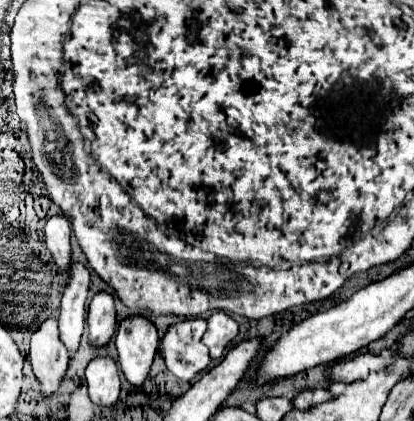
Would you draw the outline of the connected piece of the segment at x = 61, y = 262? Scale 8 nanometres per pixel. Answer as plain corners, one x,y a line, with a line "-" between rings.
64,215
50,217
46,227
46,247
52,253
52,259
56,267
64,273
70,271
72,265
72,255
70,255
70,221

